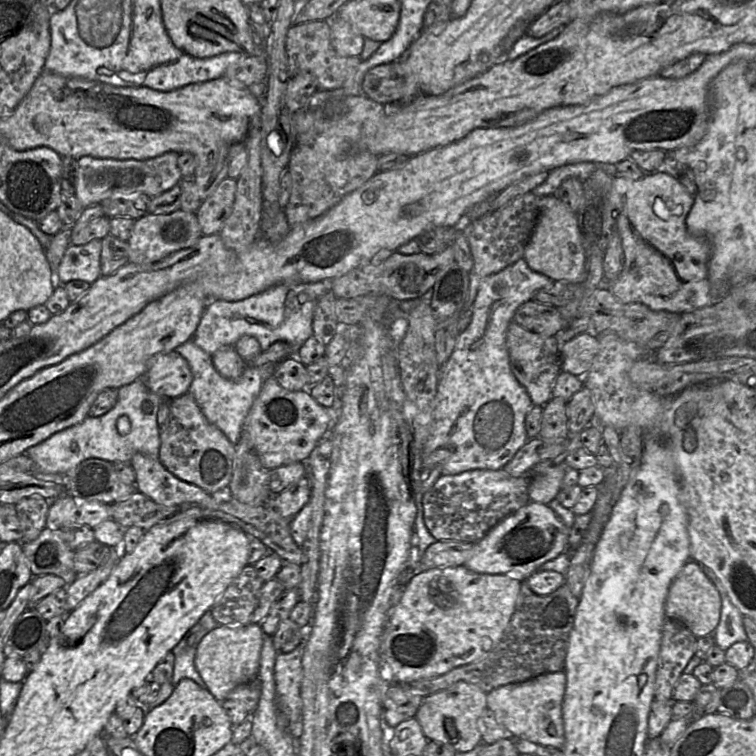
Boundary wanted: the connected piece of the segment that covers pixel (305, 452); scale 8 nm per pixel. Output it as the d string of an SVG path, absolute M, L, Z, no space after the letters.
M274 376L268 378L243 424L243 432L252 442L261 464L270 470L304 461L324 438L330 416L310 395L309 389L289 391Z

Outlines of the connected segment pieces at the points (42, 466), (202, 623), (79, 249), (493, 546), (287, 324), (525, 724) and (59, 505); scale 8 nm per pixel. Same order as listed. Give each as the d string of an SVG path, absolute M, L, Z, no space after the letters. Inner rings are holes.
M138 379L118 389L117 403L107 413L99 417L86 416L81 423L59 431L40 444L30 447L26 454L40 471L48 474L67 474L88 459L102 459L114 464L129 463L135 453L158 458L160 435L157 413L163 401L165 399L149 390L144 379ZM146 401L153 404L150 413L143 411L142 406ZM119 417L127 417L129 420L130 432L126 435L118 431Z
M211 610L207 611L171 650L174 655L174 671L172 684L174 687L183 678L196 682L200 687L206 688L205 682L195 668L195 653L202 638L214 628L218 627Z
M95 239L84 245L70 244L58 267L59 285L73 280L95 283L101 277L101 240Z
M530 501L515 513L507 516L494 526L480 541L475 543L473 554L464 566L469 570L482 574L506 574L526 580L541 565L556 559L568 549L570 529L547 504Z
M333 279L314 283L281 283L239 301L210 300L192 341L213 355L224 346L234 346L242 336L254 337L262 351L276 342L290 344L295 352L313 336L314 312L319 299L332 291Z
M564 671L541 674L524 682L507 684L487 693L487 708L492 710L496 720L504 725L509 737L527 739L544 746L562 749L565 743L564 722L562 718L562 703L566 689L566 674Z
M63 494L50 501L46 528L65 530L71 527L87 526L94 529L101 522L110 519L109 505Z

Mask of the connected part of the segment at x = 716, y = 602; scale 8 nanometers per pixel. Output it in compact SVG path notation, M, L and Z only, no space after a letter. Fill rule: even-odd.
M694 560L688 561L671 584L665 601L666 619L673 619L687 627L697 638L714 633L721 615L721 597L713 583Z

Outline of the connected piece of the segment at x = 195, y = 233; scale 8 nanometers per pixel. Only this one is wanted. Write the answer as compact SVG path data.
M179 209L170 214L147 214L135 221L127 240L129 263L145 265L160 261L174 252L193 247L202 236L196 213Z

